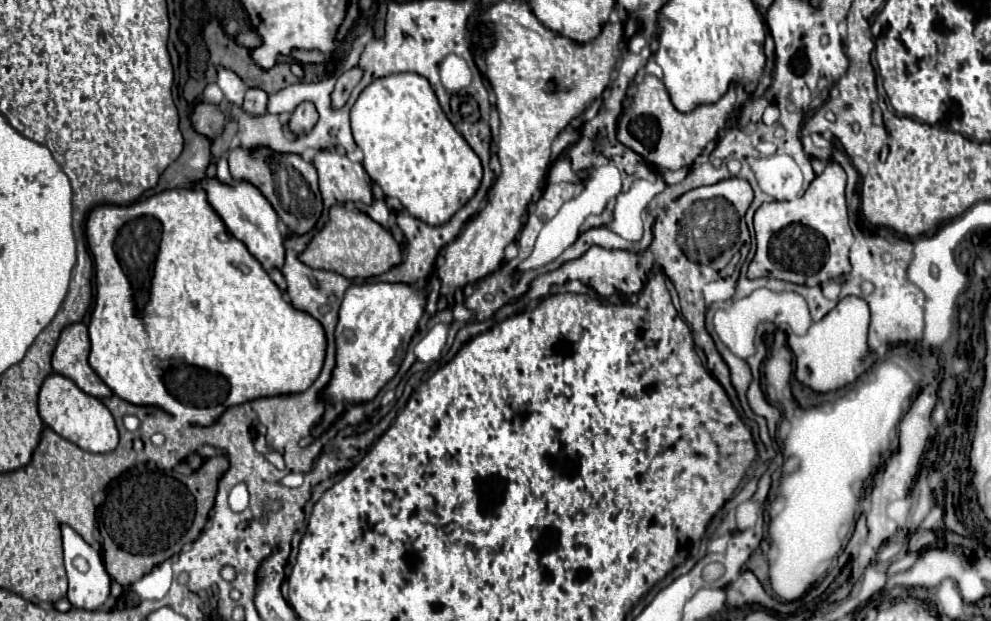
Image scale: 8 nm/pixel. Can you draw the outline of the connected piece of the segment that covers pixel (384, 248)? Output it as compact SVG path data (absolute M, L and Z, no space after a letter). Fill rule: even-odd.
M334 205L330 209L328 225L320 233L316 233L300 259L312 269L334 271L346 279L370 279L400 265L402 251L392 233L372 221L368 215L352 213L344 205Z

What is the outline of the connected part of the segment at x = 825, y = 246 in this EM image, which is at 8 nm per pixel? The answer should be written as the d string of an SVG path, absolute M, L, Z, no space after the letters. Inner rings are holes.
M826 161L824 171L810 183L806 193L794 203L772 201L758 207L754 215L756 255L748 267L748 277L774 277L796 285L814 287L850 271L848 251L854 241L846 213L846 173L834 161Z

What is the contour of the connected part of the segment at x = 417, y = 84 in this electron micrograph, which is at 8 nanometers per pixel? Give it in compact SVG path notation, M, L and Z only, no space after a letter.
M396 73L376 79L368 85L352 107L352 135L364 153L364 169L374 179L386 197L394 197L416 219L438 227L448 223L454 213L466 205L480 187L482 165L472 147L462 139L454 125L444 115L428 79L416 73Z

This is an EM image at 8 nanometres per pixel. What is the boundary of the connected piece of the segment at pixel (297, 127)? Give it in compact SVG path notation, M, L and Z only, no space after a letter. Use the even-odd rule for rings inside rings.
M300 103L288 119L288 129L294 135L304 135L316 125L316 121L318 121L318 113L316 113L314 105L312 103Z

